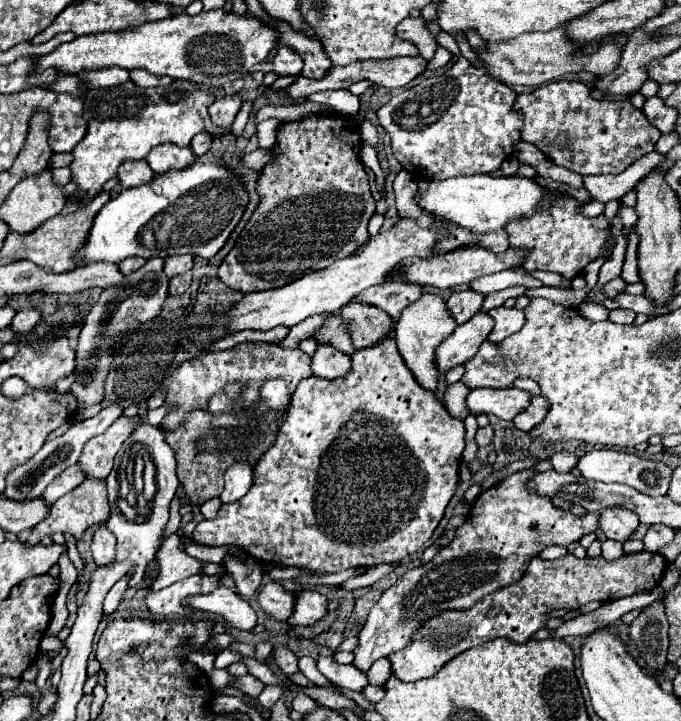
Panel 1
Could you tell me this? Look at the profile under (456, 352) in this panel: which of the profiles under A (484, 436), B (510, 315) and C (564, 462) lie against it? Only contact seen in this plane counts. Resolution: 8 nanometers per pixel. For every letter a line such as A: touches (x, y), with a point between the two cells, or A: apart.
A: apart
B: touches (492, 323)
C: apart

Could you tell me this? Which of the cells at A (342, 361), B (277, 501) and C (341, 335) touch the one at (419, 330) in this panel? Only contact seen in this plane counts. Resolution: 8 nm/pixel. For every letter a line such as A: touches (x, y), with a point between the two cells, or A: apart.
A: apart
B: touches (408, 367)
C: apart

